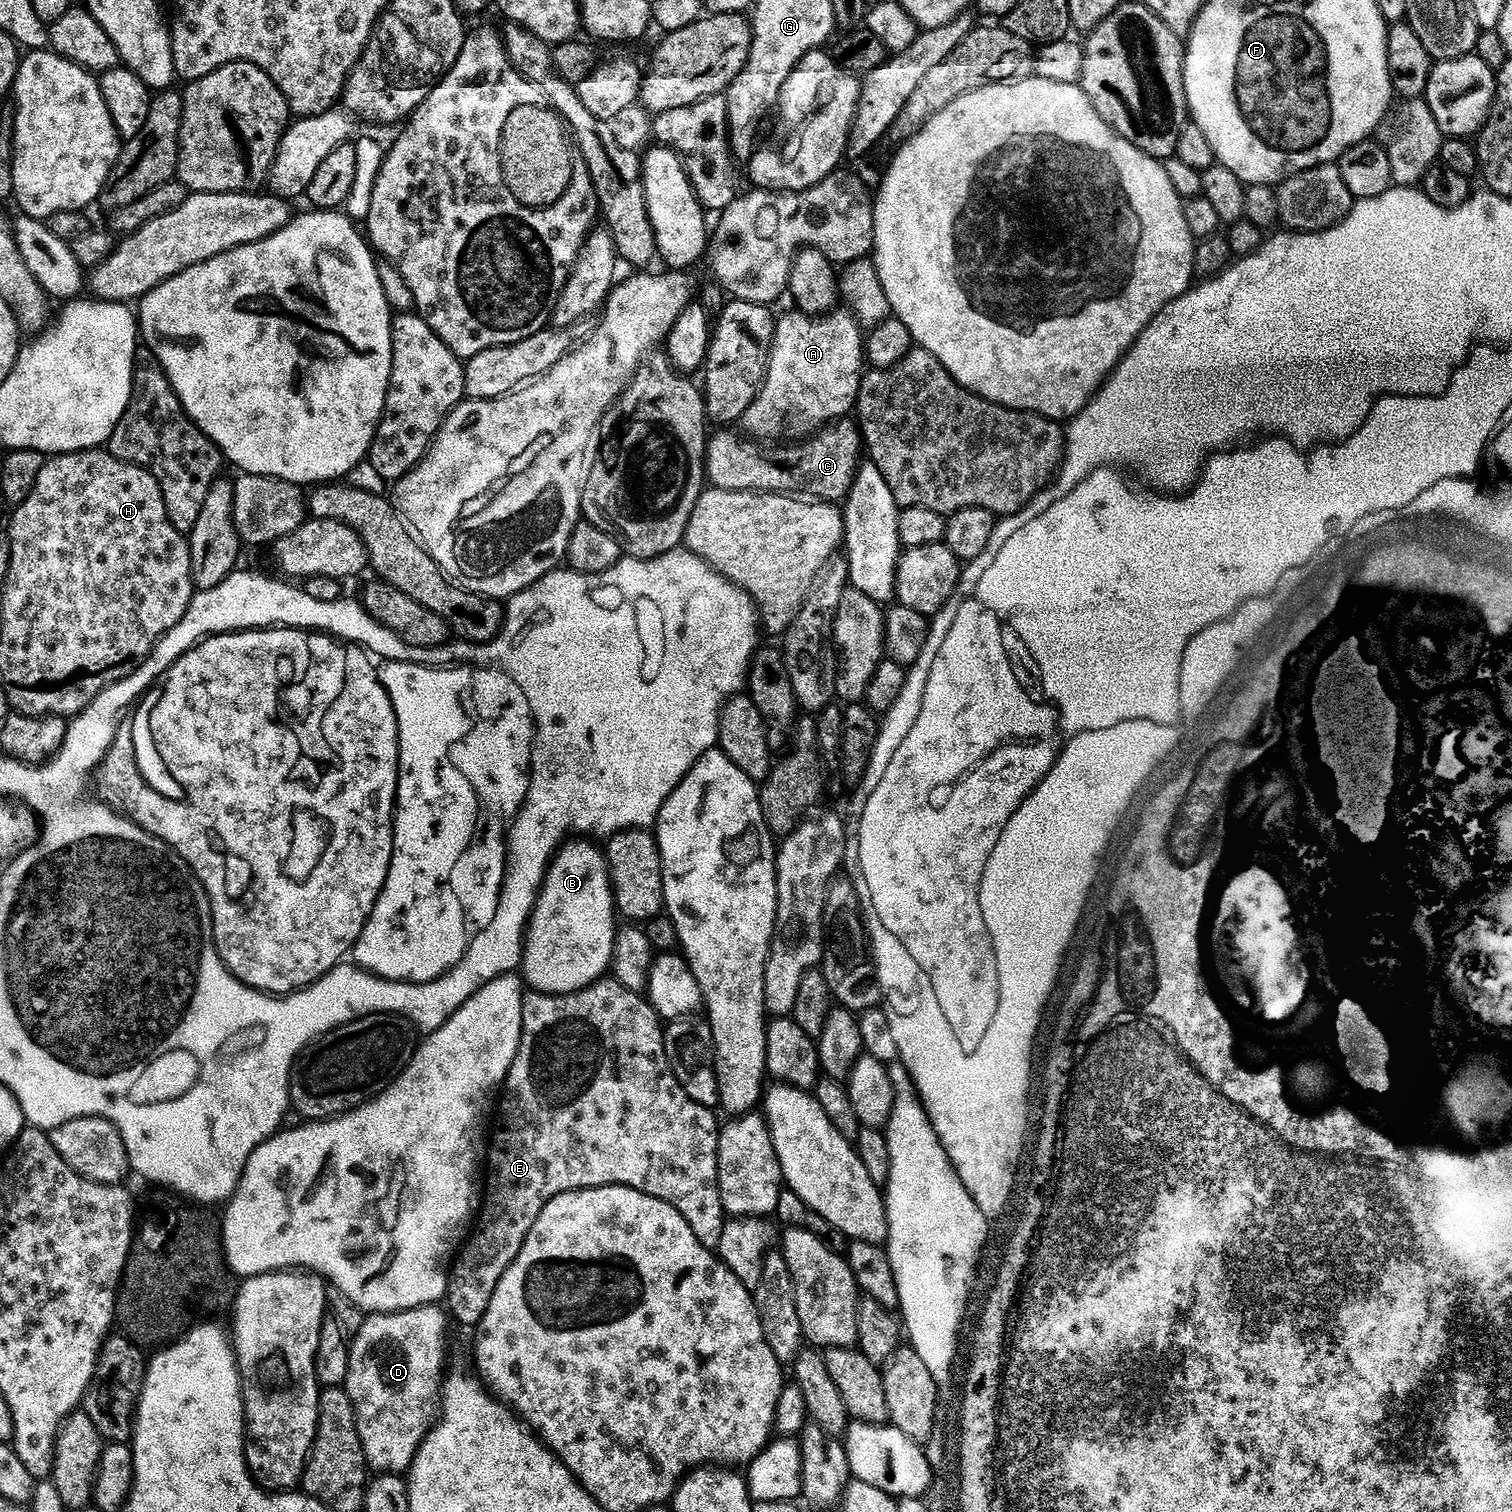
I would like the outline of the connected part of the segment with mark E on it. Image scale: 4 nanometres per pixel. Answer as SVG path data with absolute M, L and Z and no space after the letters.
M614 978L597 980L588 988L583 988L580 992L572 992L568 996L551 996L545 992L533 991L529 991L525 995L522 1038L518 1046L518 1054L510 1066L510 1074L504 1080L502 1099L498 1104L500 1125L497 1126L493 1136L491 1133L492 1149L489 1152L487 1149L486 1152L488 1193L485 1196L483 1193L482 1207L479 1209L478 1223L475 1225L474 1231L467 1237L462 1251L455 1257L450 1268L446 1308L454 1320L456 1318L460 1323L465 1324L469 1330L480 1325L490 1306L490 1298L494 1298L494 1290L498 1286L502 1274L506 1274L508 1267L518 1258L530 1230L534 1230L534 1222L538 1222L544 1207L554 1198L567 1192L578 1192L581 1188L605 1188L617 1184L623 1188L633 1188L642 1194L653 1196L655 1200L661 1200L674 1206L674 1210L678 1210L678 1214L682 1214L682 1218L686 1218L686 1222L690 1222L690 1230L694 1230L698 1242L702 1242L702 1246L713 1250L719 1249L726 1223L726 1213L720 1197L720 1171L718 1170L722 1124L721 1121L716 1121L717 1113L713 1109L694 1102L694 1098L690 1098L690 1094L686 1094L686 1090L682 1090L682 1082L678 1082L678 1078L674 1078L674 1070L670 1070L670 1062L666 1058L664 1030L665 1025L662 1023L662 1018L651 1003L641 993L630 991Z

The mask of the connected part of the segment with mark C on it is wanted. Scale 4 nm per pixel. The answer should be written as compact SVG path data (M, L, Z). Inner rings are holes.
M852 418L837 420L821 427L820 432L809 435L799 442L792 442L789 448L763 448L763 443L743 435L735 436L732 430L720 430L716 437L706 444L706 480L711 487L739 492L782 492L799 494L816 502L840 502L847 497L852 483L862 467L862 437L857 421Z

